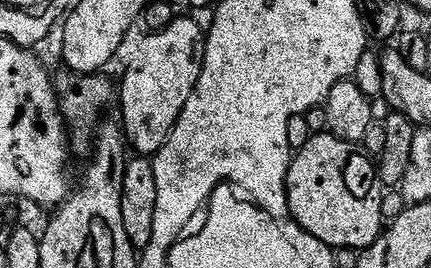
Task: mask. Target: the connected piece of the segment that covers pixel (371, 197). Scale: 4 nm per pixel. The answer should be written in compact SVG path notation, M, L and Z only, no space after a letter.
M322 132L323 134L315 134L303 147L298 147L297 153L291 159L291 171L287 174L287 203L291 209L291 215L295 217L295 223L305 232L309 232L313 236L317 236L317 240L321 240L325 245L330 246L332 250L339 251L341 249L351 249L362 252L370 248L376 241L381 238L385 230L383 221L383 195L385 187L379 180L379 172L376 163L356 143L346 142L337 137L336 134L330 132Z

